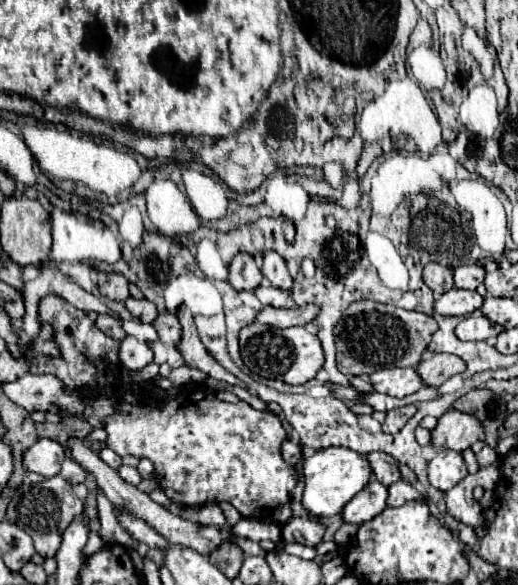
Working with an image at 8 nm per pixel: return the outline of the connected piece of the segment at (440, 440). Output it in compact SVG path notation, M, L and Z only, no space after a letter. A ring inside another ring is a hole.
M447 410L437 418L437 426L431 430L433 448L463 452L477 440L483 440L481 422L477 422L471 414L461 414L459 410Z

